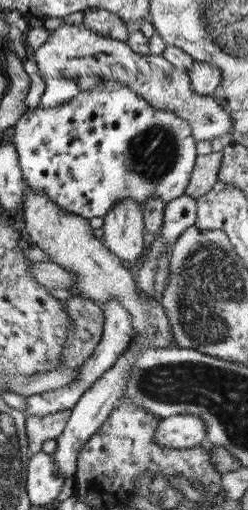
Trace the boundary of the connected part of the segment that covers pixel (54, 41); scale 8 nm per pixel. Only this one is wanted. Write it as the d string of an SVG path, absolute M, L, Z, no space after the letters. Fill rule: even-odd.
M82 23L62 25L49 32L49 37L33 52L40 74L50 78L73 79L92 75L118 82L149 102L156 110L174 113L186 121L195 141L224 136L228 138L229 114L210 96L196 94L189 87L189 75L174 68L161 54L139 55L126 44L94 32Z

